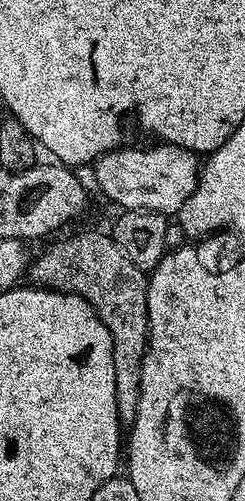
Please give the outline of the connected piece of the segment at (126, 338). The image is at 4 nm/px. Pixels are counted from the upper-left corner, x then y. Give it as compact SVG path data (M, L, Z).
M108 232L81 233L66 241L57 241L50 249L32 258L27 277L34 286L54 289L60 293L74 293L83 299L103 319L113 340L115 359L115 389L117 414L122 422L131 423L139 407L139 383L143 371L145 348L149 345L149 312L147 287L149 278L113 240Z

